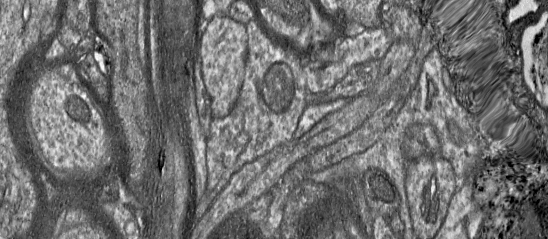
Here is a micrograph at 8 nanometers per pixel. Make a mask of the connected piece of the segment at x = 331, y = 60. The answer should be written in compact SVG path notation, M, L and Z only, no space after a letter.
M364 26L365 28L354 36L344 36L340 41L335 41L316 59L303 63L304 83L310 95L325 95L337 83L339 83L349 72L349 70L360 63L370 60L382 60L391 45L396 40L393 29L389 26Z

